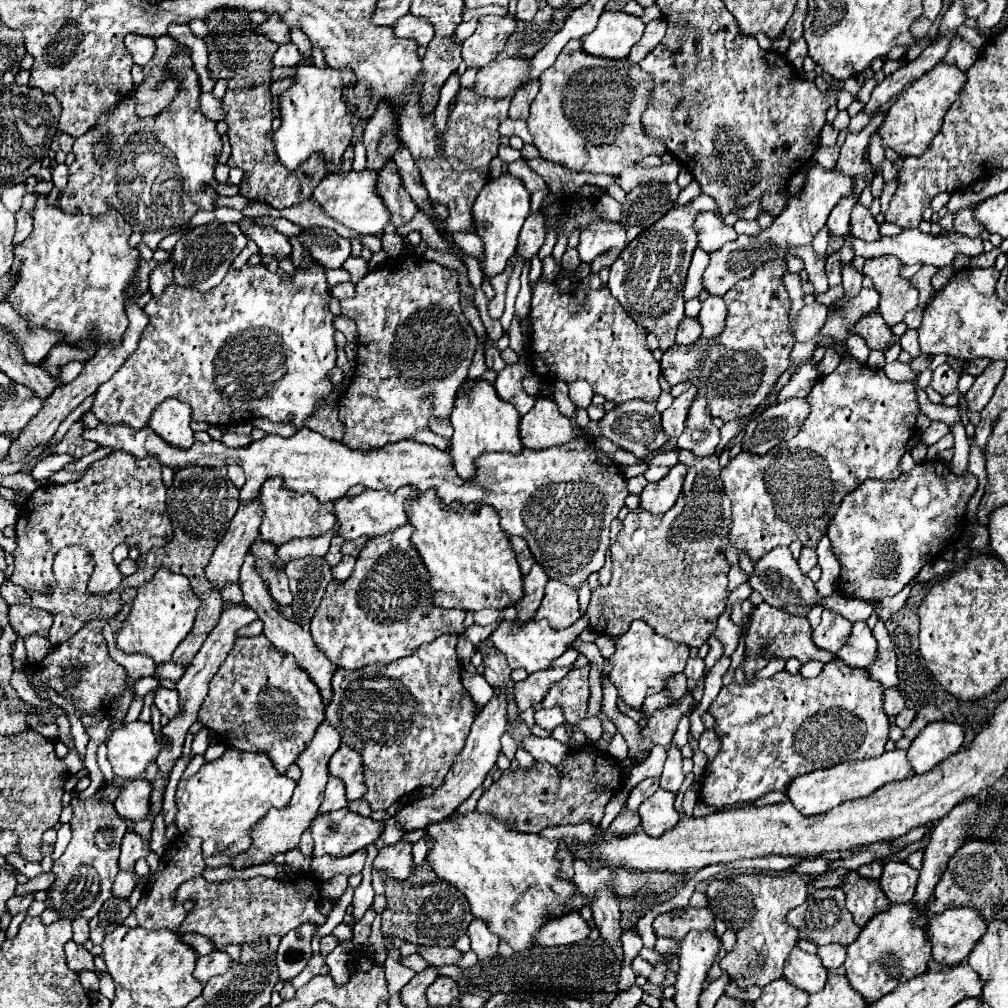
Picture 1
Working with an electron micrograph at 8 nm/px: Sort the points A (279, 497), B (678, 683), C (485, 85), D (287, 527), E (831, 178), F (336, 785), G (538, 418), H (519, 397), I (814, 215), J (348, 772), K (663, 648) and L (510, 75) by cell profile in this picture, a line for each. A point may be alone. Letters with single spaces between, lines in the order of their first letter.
A D
B
C L
E I
F
G
H
J
K

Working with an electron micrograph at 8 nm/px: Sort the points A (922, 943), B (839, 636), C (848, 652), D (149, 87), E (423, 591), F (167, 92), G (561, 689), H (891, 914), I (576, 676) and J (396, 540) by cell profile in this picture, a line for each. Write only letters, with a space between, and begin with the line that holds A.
A H
B
C
D F
E J
G I

